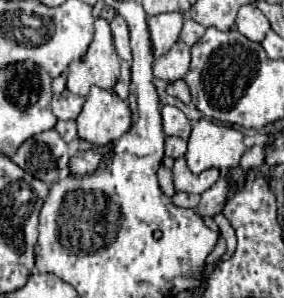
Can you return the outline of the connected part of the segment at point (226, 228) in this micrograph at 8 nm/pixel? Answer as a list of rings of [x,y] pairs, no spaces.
[[[222,213],[215,216],[214,221],[216,222],[221,234],[226,240],[226,251],[225,254],[223,254],[223,256],[220,258],[220,261],[225,261],[232,256],[237,246],[235,230],[231,226],[229,220],[227,220],[227,218],[225,218]]]

